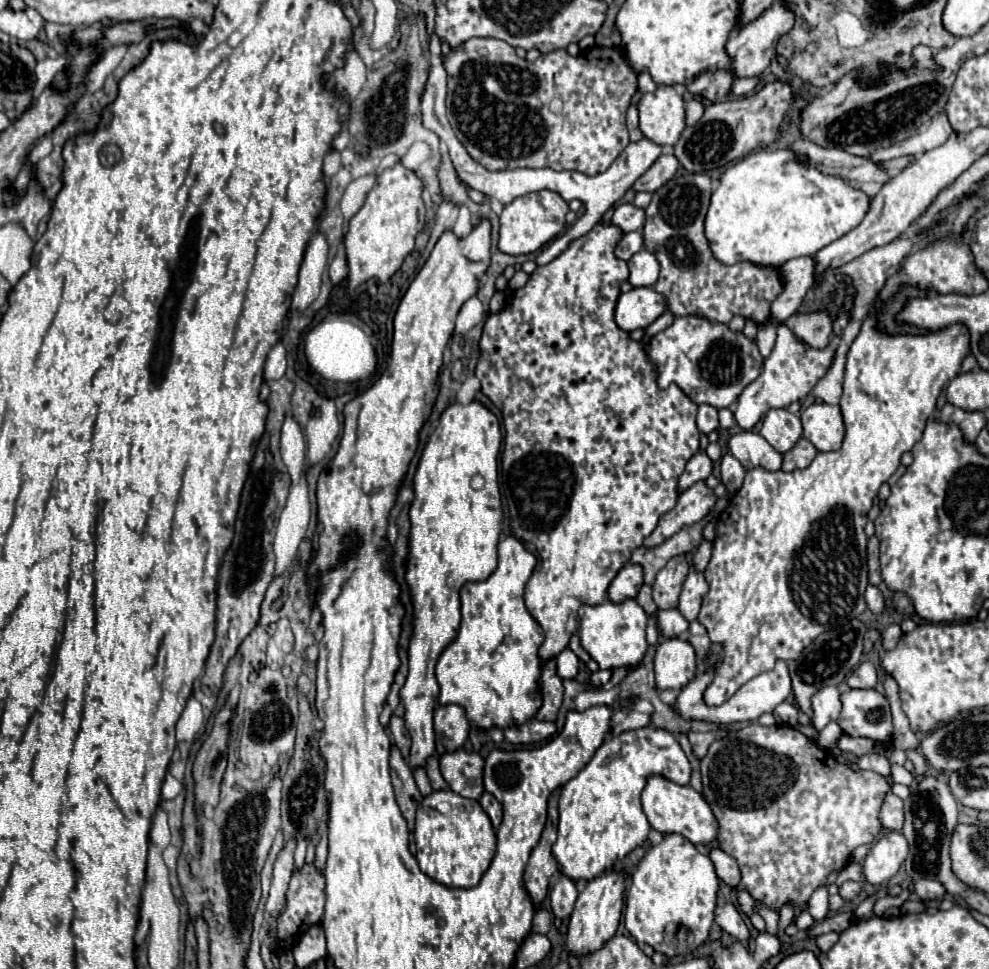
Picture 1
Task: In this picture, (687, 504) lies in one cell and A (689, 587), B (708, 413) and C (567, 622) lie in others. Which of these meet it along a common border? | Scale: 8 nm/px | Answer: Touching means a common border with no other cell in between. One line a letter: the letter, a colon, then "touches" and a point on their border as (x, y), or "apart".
A: apart
B: apart
C: touches (659, 519)

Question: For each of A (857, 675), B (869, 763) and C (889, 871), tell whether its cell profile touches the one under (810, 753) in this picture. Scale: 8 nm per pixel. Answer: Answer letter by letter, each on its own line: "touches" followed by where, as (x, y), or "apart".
A: apart
B: touches (875, 772)
C: touches (876, 838)

